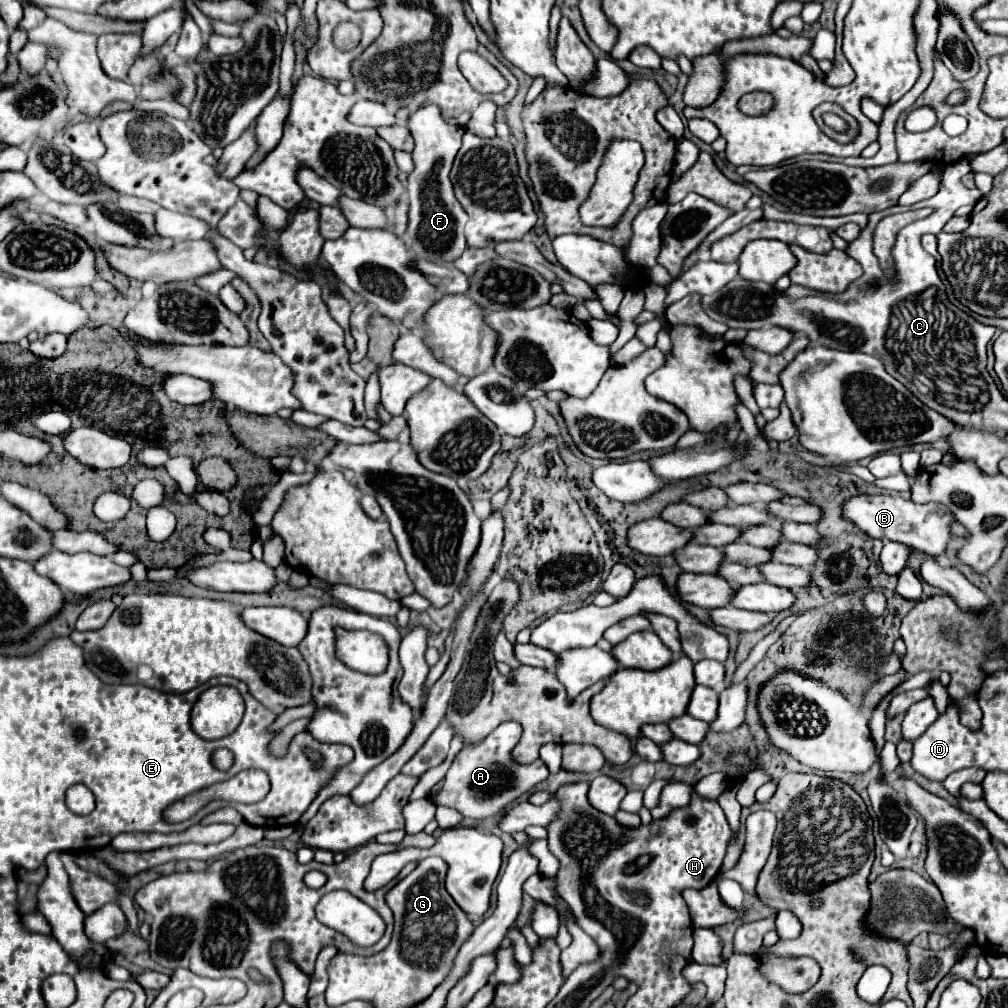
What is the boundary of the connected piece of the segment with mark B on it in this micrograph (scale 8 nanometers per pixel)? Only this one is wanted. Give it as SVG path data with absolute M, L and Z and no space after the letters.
M853 495L843 503L843 517L847 521L853 521L863 533L873 539L889 539L895 543L903 543L927 555L941 555L947 541L951 539L949 523L953 521L953 515L941 503L917 505L913 501L905 501L903 497L893 495Z

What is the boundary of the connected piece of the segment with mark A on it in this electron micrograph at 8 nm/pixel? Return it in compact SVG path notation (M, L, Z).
M505 721L495 731L491 731L483 743L475 747L465 745L453 759L445 775L445 785L437 795L435 803L453 807L461 815L471 819L485 819L485 817L499 815L507 805L515 803L517 797L521 797L523 793L529 793L533 785L537 785L549 775L549 769L541 759L533 761L531 765L517 765L511 761L509 753L517 745L521 731L523 729L519 723Z

